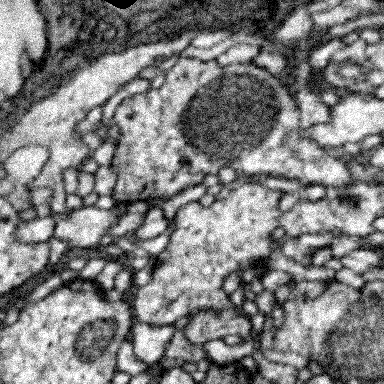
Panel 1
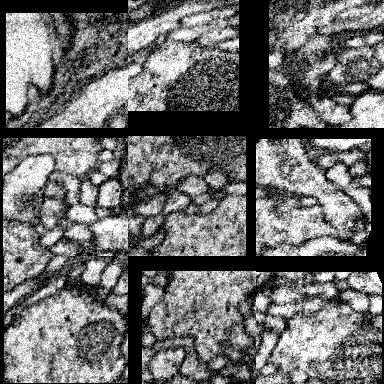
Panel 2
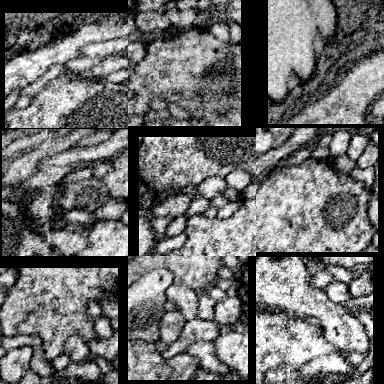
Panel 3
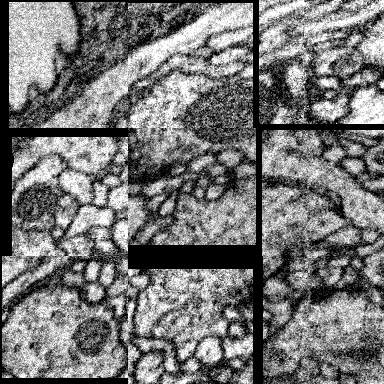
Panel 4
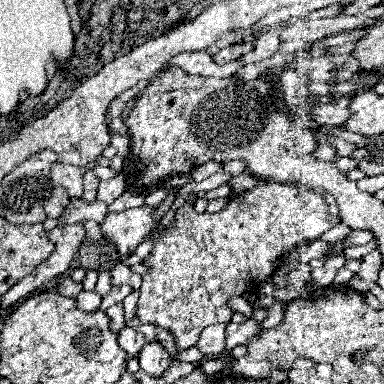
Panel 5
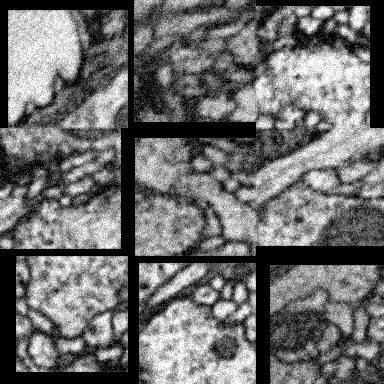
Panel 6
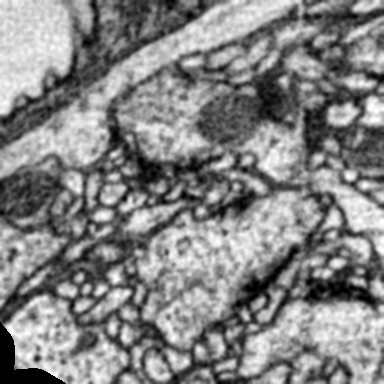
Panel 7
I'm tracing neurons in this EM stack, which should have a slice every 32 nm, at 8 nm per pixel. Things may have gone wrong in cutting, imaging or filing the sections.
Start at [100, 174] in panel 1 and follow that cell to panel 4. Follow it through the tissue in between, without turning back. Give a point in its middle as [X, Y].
[122, 197]

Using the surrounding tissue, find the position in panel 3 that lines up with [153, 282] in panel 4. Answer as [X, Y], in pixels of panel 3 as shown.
[19, 280]

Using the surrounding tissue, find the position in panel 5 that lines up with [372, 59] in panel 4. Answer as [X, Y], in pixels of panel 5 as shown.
[370, 64]

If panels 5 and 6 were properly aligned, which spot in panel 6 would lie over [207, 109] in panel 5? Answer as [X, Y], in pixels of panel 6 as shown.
[334, 226]

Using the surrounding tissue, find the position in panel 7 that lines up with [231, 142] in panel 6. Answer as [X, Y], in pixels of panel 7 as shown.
[352, 132]

